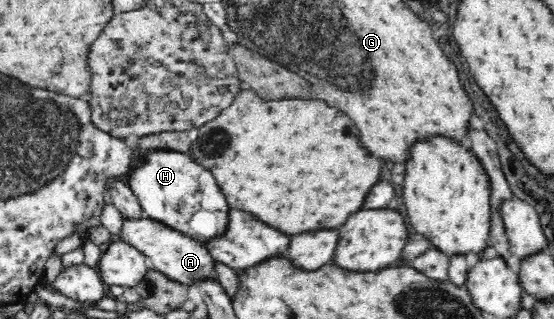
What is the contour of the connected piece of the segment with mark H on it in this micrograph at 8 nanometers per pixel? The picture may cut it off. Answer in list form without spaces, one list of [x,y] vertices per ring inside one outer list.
[[[147,151],[146,164],[137,163],[127,184],[142,205],[145,217],[199,242],[226,236],[230,227],[229,203],[215,177],[191,156],[168,151]]]

